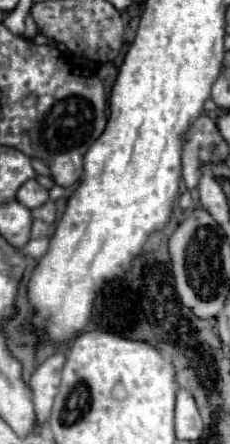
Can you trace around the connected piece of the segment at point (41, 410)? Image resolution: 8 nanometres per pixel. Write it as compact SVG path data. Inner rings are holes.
M56 352L52 356L48 356L40 368L34 370L32 378L30 378L30 388L34 392L34 406L36 406L36 416L38 416L38 424L42 426L52 410L52 402L54 396L58 392L58 384L60 384L60 372L66 364L66 356L62 352Z

